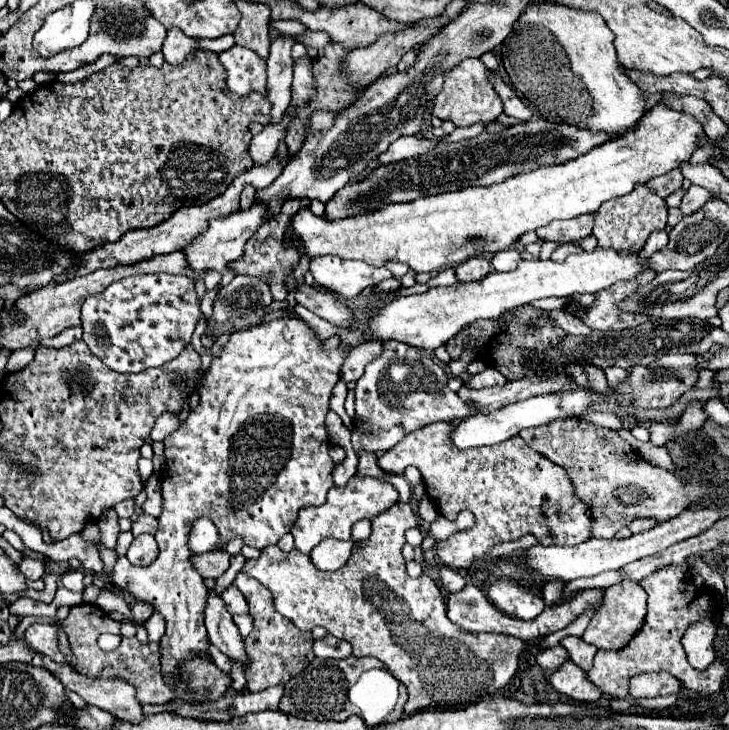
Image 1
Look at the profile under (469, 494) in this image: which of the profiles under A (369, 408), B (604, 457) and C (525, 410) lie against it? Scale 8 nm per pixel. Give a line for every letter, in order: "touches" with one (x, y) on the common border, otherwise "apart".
A: touches (414, 431)
B: touches (566, 474)
C: touches (476, 446)

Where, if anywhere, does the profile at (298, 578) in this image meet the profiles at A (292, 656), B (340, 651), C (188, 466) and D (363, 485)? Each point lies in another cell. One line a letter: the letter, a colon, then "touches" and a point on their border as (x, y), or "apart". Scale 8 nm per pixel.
A: touches (274, 603)
B: touches (342, 639)
C: touches (268, 545)
D: touches (385, 510)

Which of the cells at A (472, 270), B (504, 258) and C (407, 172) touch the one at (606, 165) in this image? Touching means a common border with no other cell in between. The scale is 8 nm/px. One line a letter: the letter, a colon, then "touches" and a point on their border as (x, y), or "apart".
A: touches (471, 258)
B: touches (502, 250)
C: touches (503, 180)

